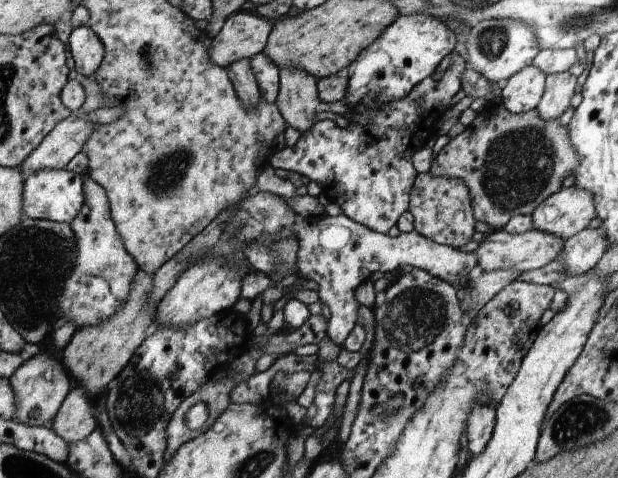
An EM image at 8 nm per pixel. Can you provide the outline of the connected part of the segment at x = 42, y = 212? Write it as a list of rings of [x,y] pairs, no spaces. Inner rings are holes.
[[[41,169],[25,181],[23,189],[23,217],[51,220],[57,223],[69,223],[73,226],[75,217],[82,212],[86,204],[84,174],[77,174],[67,169]]]

